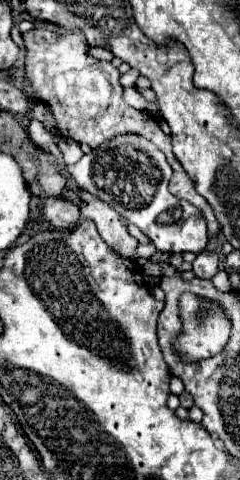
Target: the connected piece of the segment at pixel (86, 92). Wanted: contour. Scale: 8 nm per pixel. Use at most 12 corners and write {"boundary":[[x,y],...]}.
{"boundary":[[36,23],[26,81],[62,137],[92,149],[136,133],[166,155],[170,193],[220,223],[148,111],[122,101],[120,73],[82,33]]}

